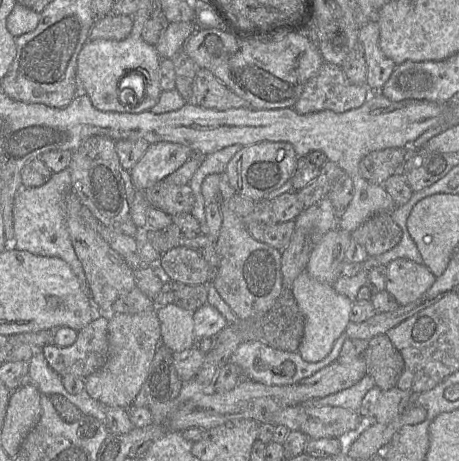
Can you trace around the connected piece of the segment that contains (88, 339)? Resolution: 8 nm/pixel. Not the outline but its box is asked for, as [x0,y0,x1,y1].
[42,314,109,379]

